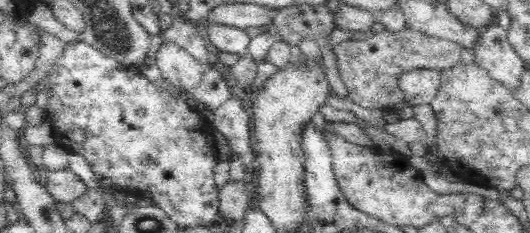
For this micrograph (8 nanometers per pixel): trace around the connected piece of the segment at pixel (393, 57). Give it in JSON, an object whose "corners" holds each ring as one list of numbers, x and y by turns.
{"corners":[[409,26,399,32,381,31,366,36,363,40,347,39,333,48,336,56,338,71,341,74,341,80,345,83,348,90,348,97,355,103,367,109,374,108,395,108,394,105,403,103,403,91,398,86,399,78,405,70,413,70,413,68,433,68,437,70,445,70,451,68,461,60,464,46,458,42,447,40,446,38,437,38,429,36,420,30,411,29]]}

